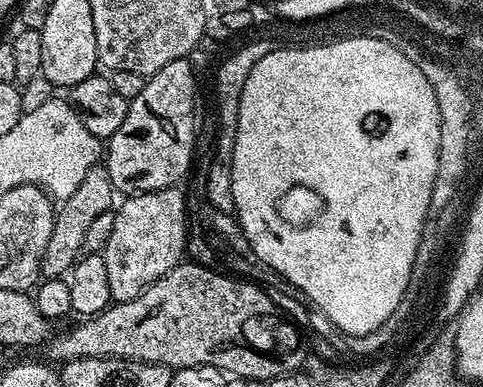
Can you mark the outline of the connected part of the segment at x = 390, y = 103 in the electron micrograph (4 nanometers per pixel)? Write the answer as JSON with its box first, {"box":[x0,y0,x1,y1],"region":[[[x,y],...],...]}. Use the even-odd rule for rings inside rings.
{"box":[232,34,440,333],"region":[[[371,34],[363,35],[352,36],[349,40],[336,40],[333,44],[321,42],[316,47],[316,52],[302,52],[300,49],[296,52],[286,52],[281,46],[278,46],[272,53],[267,54],[266,58],[259,59],[254,70],[250,70],[250,78],[246,78],[246,86],[242,86],[242,94],[240,95],[238,126],[236,127],[236,141],[232,155],[232,189],[234,190],[234,206],[236,207],[234,219],[240,223],[238,225],[239,231],[248,241],[251,252],[258,258],[262,258],[262,262],[266,262],[266,266],[272,269],[275,275],[289,280],[309,301],[319,301],[322,307],[320,314],[329,312],[330,316],[338,318],[337,323],[341,328],[347,328],[348,331],[369,333],[370,328],[376,328],[376,324],[380,324],[380,320],[384,320],[384,316],[388,316],[388,312],[392,312],[392,308],[396,308],[396,300],[400,300],[400,288],[404,288],[404,283],[408,281],[408,264],[412,264],[412,252],[416,252],[416,236],[420,236],[420,220],[424,220],[424,204],[428,204],[428,188],[432,188],[432,172],[436,172],[436,156],[439,154],[440,114],[434,87],[430,86],[430,82],[426,80],[425,74],[422,74],[418,66],[414,62],[410,62],[409,58],[402,54],[402,51],[387,44],[385,40],[379,40],[377,36]],[[292,184],[312,184],[312,188],[316,188],[316,192],[320,192],[320,196],[324,196],[324,204],[328,204],[328,212],[324,212],[324,220],[320,220],[320,224],[312,224],[312,220],[308,220],[308,224],[304,224],[304,220],[300,220],[300,228],[292,228],[292,220],[276,220],[276,200],[280,200],[280,192],[284,192],[284,188],[292,188]]]}

